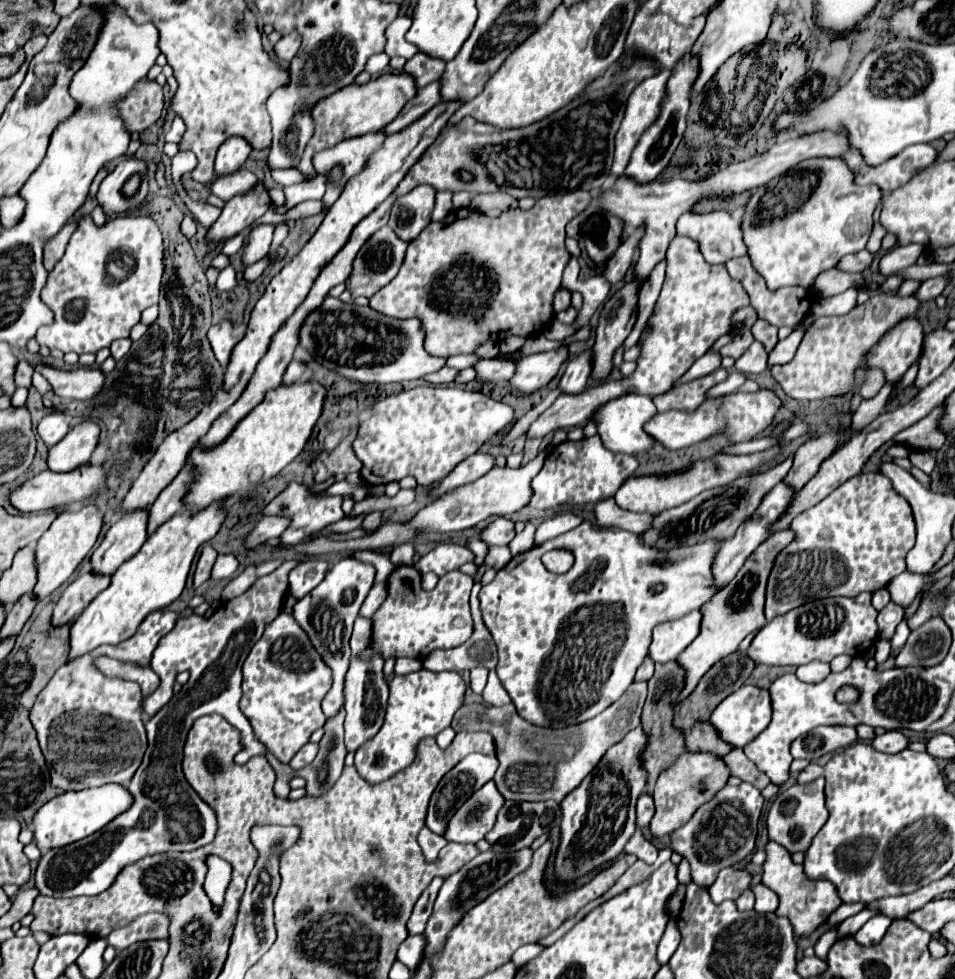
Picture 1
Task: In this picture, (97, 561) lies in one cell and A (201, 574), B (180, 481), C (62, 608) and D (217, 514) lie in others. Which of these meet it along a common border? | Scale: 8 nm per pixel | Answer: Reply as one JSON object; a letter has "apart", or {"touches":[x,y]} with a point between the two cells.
{"A":"apart","B":{"touches":[146,523]},"C":{"touches":[100,574]},"D":{"touches":[132,557]}}

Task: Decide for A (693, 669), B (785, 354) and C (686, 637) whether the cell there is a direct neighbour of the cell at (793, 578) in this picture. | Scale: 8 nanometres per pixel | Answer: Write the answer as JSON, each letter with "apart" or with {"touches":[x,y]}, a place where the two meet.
{"A":{"touches":[771,570]},"B":"apart","C":"apart"}

